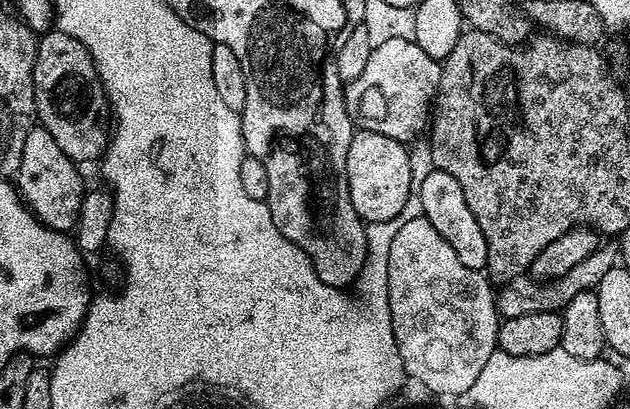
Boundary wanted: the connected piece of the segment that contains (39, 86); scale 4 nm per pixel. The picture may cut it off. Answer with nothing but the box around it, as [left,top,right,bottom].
[34,30,110,161]

